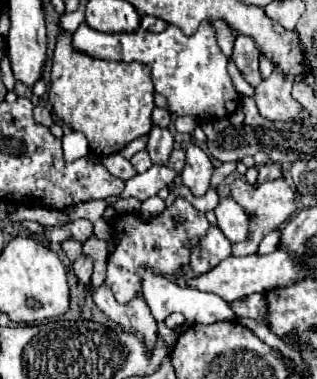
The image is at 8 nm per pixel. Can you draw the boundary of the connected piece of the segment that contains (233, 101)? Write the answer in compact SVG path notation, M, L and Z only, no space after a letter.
M85 22L73 32L73 46L79 52L85 52L103 60L123 60L123 62L143 62L153 70L153 84L159 94L167 98L169 112L175 116L195 116L199 120L227 118L231 116L241 102L241 94L235 90L233 80L227 72L227 60L221 52L211 22L203 22L193 36L183 36L177 26L167 26L163 32L97 32Z

